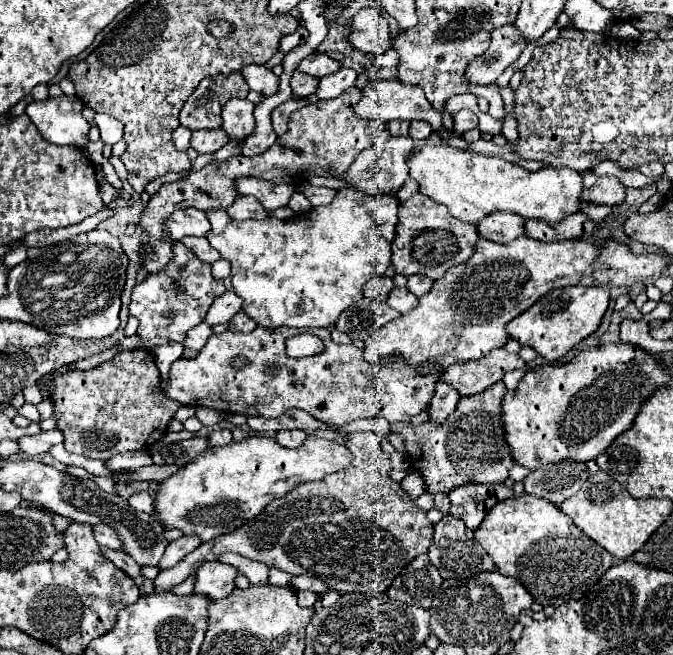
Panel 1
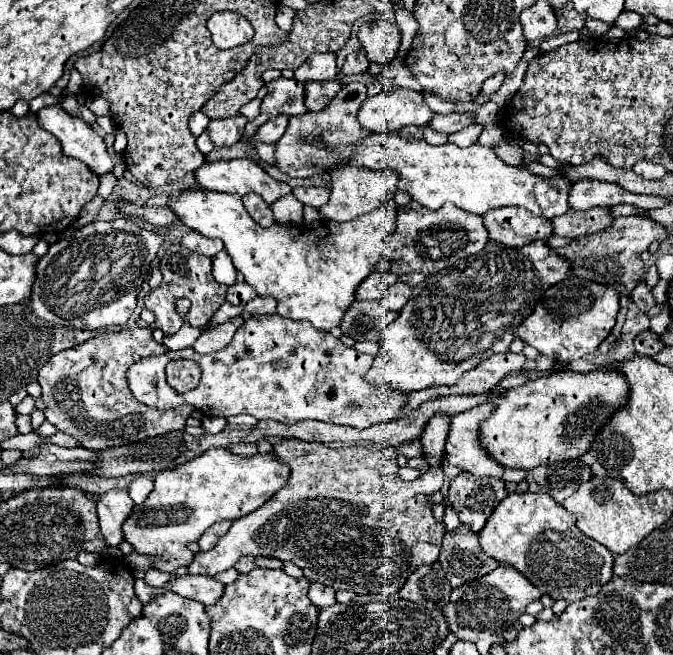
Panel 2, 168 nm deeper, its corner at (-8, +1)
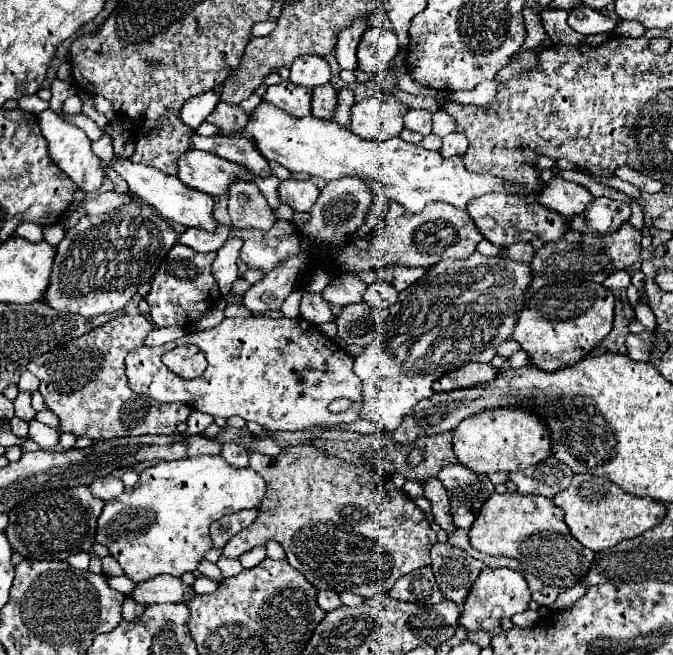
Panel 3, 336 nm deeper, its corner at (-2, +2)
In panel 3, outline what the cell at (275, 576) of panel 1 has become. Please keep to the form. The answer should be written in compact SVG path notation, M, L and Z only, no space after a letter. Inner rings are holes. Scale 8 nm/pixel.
M253 548L253 550L245 552L245 554L239 558L239 562L243 564L243 568L251 568L251 566L261 564L265 558L267 558L267 556L265 556L265 548Z

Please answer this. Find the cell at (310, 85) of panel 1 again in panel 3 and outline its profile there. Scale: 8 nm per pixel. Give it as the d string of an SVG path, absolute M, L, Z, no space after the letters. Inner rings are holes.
M323 84L313 88L313 98L311 98L311 116L315 118L325 118L329 120L333 116L333 108L337 104L337 90L333 84Z

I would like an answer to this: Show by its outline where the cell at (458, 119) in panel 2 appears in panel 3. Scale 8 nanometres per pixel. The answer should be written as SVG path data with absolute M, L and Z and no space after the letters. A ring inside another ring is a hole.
M409 110L405 116L405 128L429 136L433 128L433 114L429 110Z

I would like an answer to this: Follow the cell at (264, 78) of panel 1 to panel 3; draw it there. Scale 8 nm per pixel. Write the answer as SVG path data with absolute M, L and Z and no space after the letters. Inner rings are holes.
M289 80L269 86L261 100L277 106L279 110L295 118L311 114L311 88L301 88Z

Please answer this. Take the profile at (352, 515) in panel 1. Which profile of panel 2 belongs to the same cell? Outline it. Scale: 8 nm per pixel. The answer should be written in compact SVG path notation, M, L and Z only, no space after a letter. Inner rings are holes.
M283 439L275 443L273 455L287 463L291 471L287 485L255 513L237 519L211 551L195 555L193 563L189 565L189 575L215 575L231 569L243 555L263 555L281 561L293 561L303 569L309 581L319 581L337 591L351 589L359 595L367 595L389 589L387 595L397 593L419 565L431 565L437 561L445 535L445 525L435 521L431 507L421 505L415 499L419 494L432 494L441 489L443 469L431 467L411 483L405 483L401 477L397 477L397 455L403 454L411 459L421 457L422 452L420 439L397 448L383 443L369 443L367 447L361 445L333 449L323 443L307 443L299 439Z

